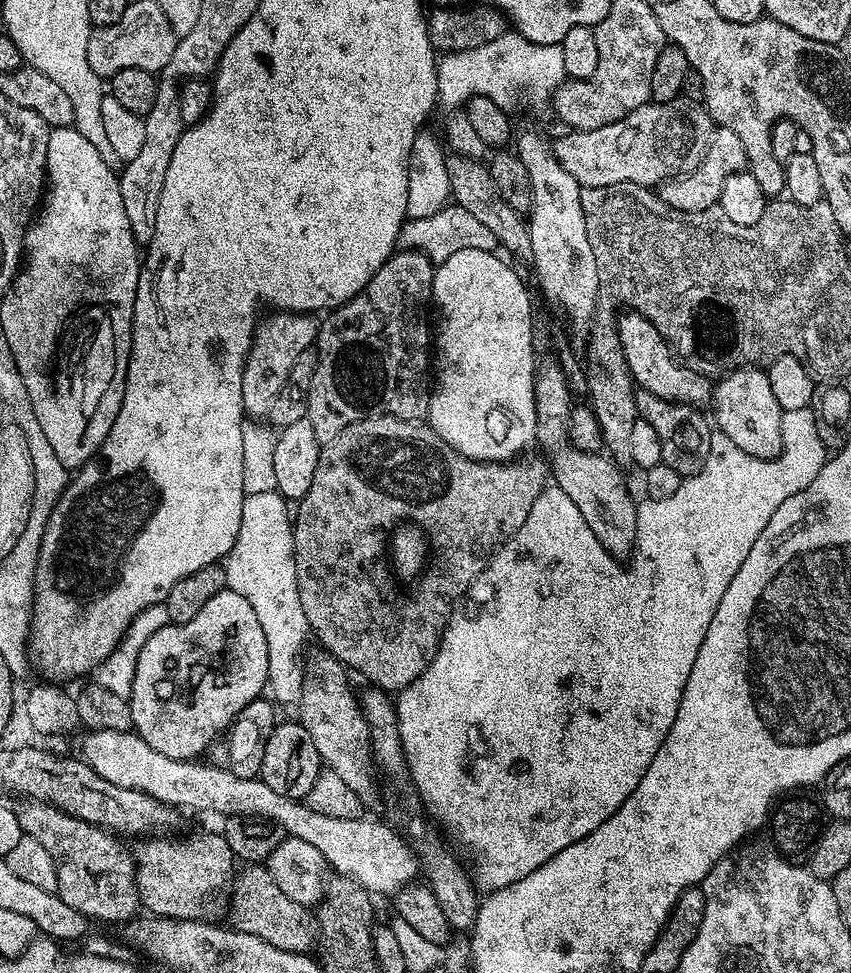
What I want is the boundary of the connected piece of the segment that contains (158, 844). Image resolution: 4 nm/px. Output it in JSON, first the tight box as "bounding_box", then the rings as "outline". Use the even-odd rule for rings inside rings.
{"bounding_box":[134,831,233,920],"outline":[[[219,831],[200,832],[189,840],[172,839],[176,838],[144,838],[134,848],[140,903],[153,916],[166,916],[171,920],[201,919],[208,899],[219,888],[227,889],[233,879],[232,851]]]}

